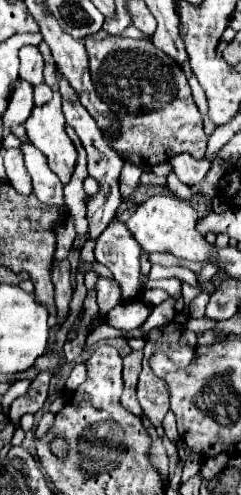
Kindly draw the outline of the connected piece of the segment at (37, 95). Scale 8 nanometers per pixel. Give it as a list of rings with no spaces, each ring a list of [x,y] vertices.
[[[46,82],[34,86],[34,104],[36,104],[36,106],[42,106],[42,104],[48,102],[50,98],[52,98],[52,88],[50,88]]]

